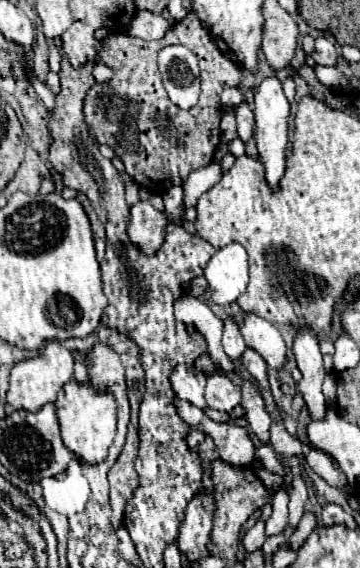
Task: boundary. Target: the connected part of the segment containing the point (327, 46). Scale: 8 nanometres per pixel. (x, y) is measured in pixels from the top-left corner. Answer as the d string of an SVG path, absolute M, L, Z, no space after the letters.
M319 37L319 39L315 39L315 49L313 49L311 57L319 65L335 65L339 53L331 41L327 41L325 37Z

